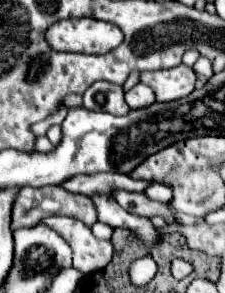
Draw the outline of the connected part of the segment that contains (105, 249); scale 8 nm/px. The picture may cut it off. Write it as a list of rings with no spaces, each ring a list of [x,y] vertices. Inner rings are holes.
[[[51,215],[41,221],[43,225],[55,229],[69,245],[71,245],[73,258],[72,266],[84,274],[91,271],[101,271],[111,261],[114,247],[111,241],[97,239],[83,221],[63,215]]]

